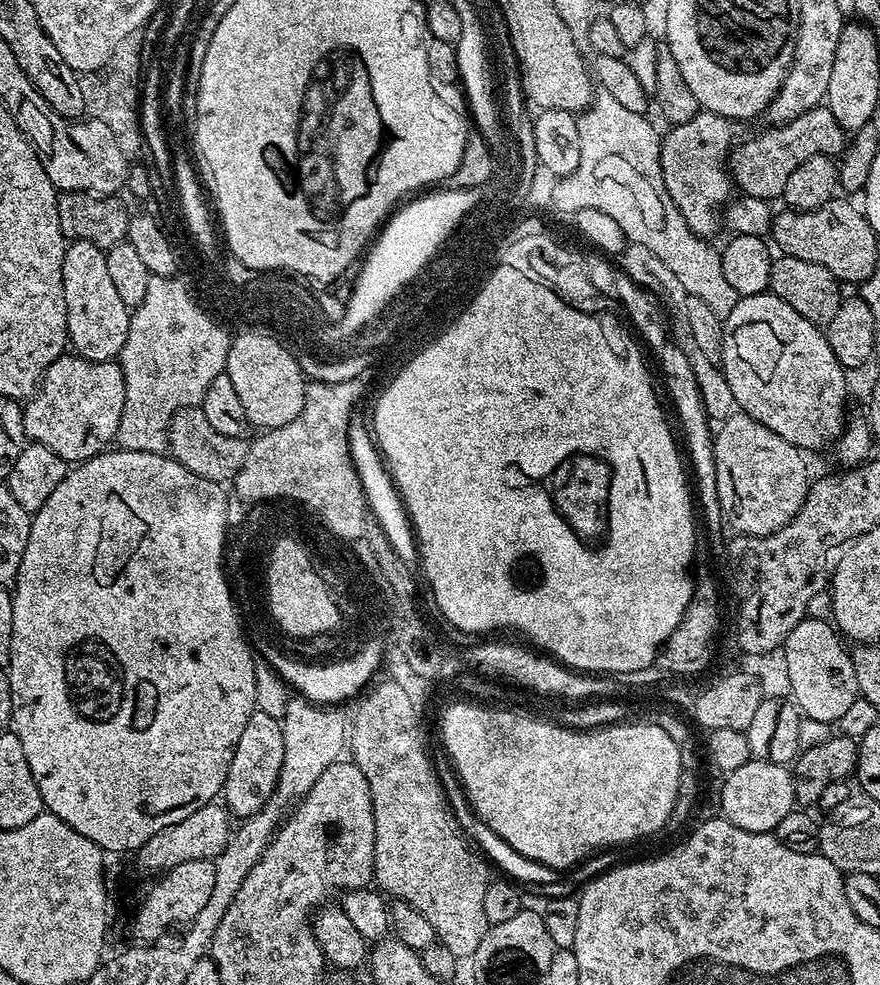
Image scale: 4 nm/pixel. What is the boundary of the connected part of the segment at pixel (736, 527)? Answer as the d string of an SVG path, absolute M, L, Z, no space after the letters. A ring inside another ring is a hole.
M736 410L715 429L712 453L716 459L720 514L727 527L733 528L733 533L752 537L774 534L779 528L786 526L786 522L790 522L794 514L798 514L808 493L810 475L808 476L808 464L804 461L805 453L786 442L786 438L778 438L774 430L766 430L762 422L750 418L743 410Z

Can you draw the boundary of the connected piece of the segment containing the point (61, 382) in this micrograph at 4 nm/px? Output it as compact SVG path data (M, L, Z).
M65 354L52 363L46 370L46 374L40 380L40 386L35 393L28 397L23 405L24 410L24 435L31 443L41 444L49 450L54 450L54 454L58 454L58 458L69 462L79 462L94 458L99 452L105 451L115 441L116 431L122 422L122 410L126 406L126 378L122 374L119 363L116 360L88 360L85 356L75 354Z

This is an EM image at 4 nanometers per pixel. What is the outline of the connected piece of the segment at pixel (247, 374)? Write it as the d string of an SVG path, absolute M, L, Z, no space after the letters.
M254 335L237 340L226 371L230 382L234 382L234 390L253 429L281 428L298 418L304 405L306 377L299 359L295 355L292 357L292 354L291 347L281 343L272 344L272 340L264 340L264 336Z

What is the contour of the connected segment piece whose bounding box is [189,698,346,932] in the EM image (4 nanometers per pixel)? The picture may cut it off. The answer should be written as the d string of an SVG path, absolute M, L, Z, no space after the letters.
M289 699L286 714L280 726L286 754L282 758L282 774L278 774L278 786L274 794L270 794L266 806L258 810L258 814L245 816L239 821L238 827L232 833L232 839L228 841L226 850L222 850L222 854L216 857L213 893L210 894L209 901L195 915L189 925L191 928L208 928L208 932L216 931L219 923L222 922L223 915L233 902L234 895L238 894L239 887L245 882L247 874L250 874L250 870L254 870L254 866L258 866L262 854L271 843L272 837L285 819L289 808L307 794L310 786L314 786L314 782L318 782L326 766L341 759L342 752L338 745L327 744L324 740L312 744L312 736L340 736L343 732L345 735L346 716L344 720L343 714L335 710L337 710L335 707L321 706L308 699Z

